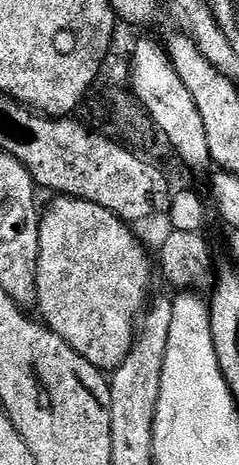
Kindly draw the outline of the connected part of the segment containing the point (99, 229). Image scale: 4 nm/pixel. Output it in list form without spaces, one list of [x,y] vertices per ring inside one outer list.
[[[71,197],[53,199],[56,200],[53,201],[52,208],[48,212],[45,210],[40,217],[40,252],[36,258],[36,303],[38,308],[40,307],[41,313],[39,312],[39,314],[47,327],[54,333],[58,333],[58,337],[66,340],[83,362],[85,359],[90,366],[97,367],[98,370],[105,371],[105,373],[111,373],[122,365],[122,361],[132,348],[132,340],[138,327],[138,320],[146,307],[146,299],[144,303],[144,255],[140,252],[139,241],[132,236],[133,228],[125,220],[116,216],[113,211],[107,211],[102,205],[91,203],[85,199]]]

